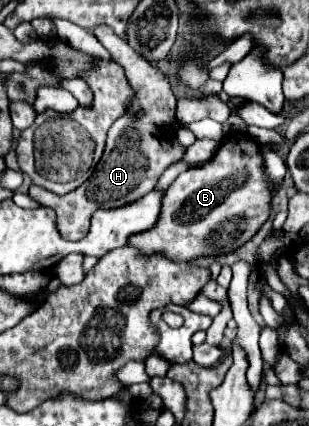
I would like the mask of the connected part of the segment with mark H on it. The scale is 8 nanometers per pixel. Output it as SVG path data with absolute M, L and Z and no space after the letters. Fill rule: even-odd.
M95 27L93 29L99 43L113 55L115 63L119 63L125 69L125 75L131 83L131 87L137 91L133 105L127 109L123 117L119 117L107 135L107 145L101 161L97 163L93 175L75 191L59 197L43 187L31 185L29 195L39 201L41 205L51 207L57 213L57 225L63 231L65 239L79 241L89 231L91 215L97 209L113 209L113 207L125 207L125 203L135 203L149 191L153 191L157 179L165 171L167 165L179 161L185 153L185 147L181 147L171 135L169 129L161 131L159 123L169 123L175 119L175 95L171 91L171 83L165 73L149 65L147 59L141 59L133 47L129 47L123 39L117 39L117 35L111 31L111 27ZM137 151L145 157L145 171L141 171L141 163L137 163Z

